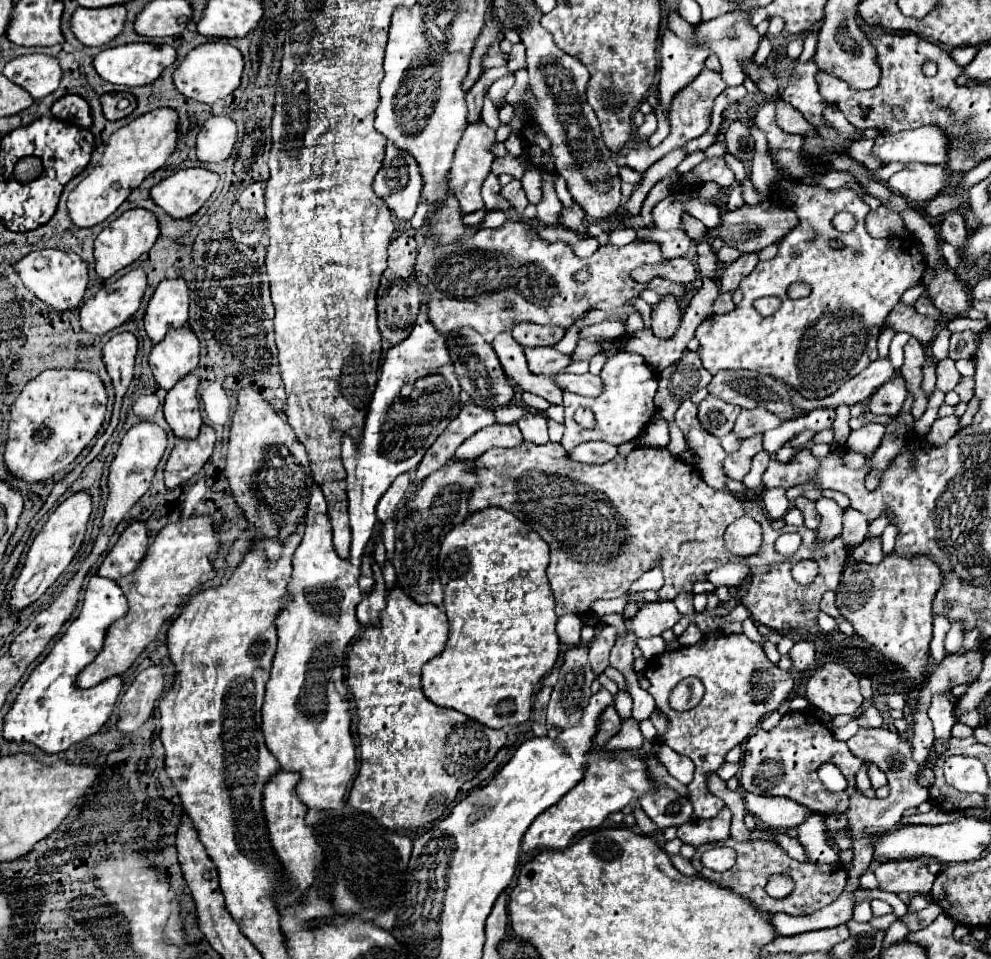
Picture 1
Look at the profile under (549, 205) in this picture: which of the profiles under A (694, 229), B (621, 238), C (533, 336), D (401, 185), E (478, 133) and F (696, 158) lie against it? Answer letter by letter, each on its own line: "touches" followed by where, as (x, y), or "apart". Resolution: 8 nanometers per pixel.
A: apart
B: apart
C: apart
D: apart
E: apart
F: apart

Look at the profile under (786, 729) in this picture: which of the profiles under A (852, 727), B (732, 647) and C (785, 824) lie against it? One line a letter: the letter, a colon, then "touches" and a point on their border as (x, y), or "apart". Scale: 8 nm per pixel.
A: touches (837, 738)
B: touches (750, 735)
C: touches (781, 796)

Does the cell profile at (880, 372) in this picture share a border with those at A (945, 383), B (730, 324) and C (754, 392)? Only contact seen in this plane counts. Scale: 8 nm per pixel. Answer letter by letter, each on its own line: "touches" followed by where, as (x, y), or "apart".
A: apart
B: touches (832, 392)
C: touches (791, 403)

